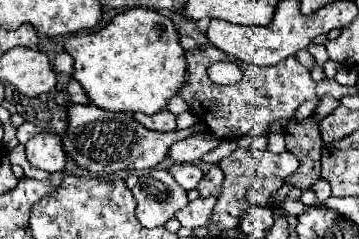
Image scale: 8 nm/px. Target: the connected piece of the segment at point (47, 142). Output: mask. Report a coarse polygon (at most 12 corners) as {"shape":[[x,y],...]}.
{"shape":[[39,132],[25,144],[31,166],[63,172],[67,154],[57,134]]}

